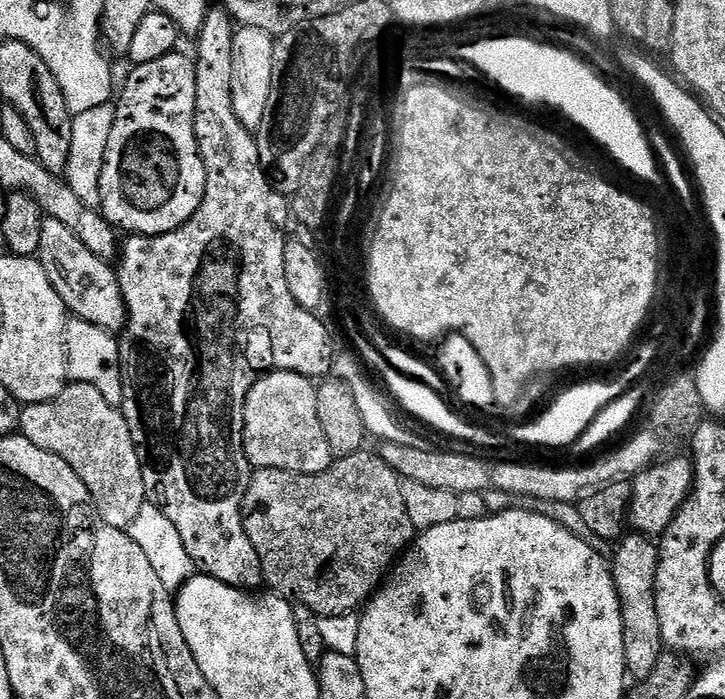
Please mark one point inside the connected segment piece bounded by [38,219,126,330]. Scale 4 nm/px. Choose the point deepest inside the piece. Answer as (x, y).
(89, 288)

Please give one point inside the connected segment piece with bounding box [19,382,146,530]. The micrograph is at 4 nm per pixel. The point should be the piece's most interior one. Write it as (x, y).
(89, 432)

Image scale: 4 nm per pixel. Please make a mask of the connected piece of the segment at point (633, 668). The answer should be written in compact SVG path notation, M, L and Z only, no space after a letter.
M628 534L615 545L616 558L611 561L612 577L616 583L618 602L622 610L622 630L626 642L626 662L629 673L636 678L647 678L661 663L660 655L666 652L662 630L658 622L658 606L656 605L656 575L658 574L659 547L643 534Z

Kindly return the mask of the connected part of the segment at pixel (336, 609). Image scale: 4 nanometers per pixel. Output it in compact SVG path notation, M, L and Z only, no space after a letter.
M361 450L353 456L341 456L322 474L298 474L297 472L283 472L273 468L261 468L251 477L246 488L246 500L252 503L252 509L247 509L243 517L244 529L254 546L254 550L260 559L260 569L264 575L264 584L267 585L280 599L291 602L300 608L308 608L317 617L345 616L348 612L356 612L363 609L374 593L384 583L386 577L391 573L394 565L399 561L402 553L411 545L414 539L412 519L404 505L404 488L402 481L392 469L375 451Z

